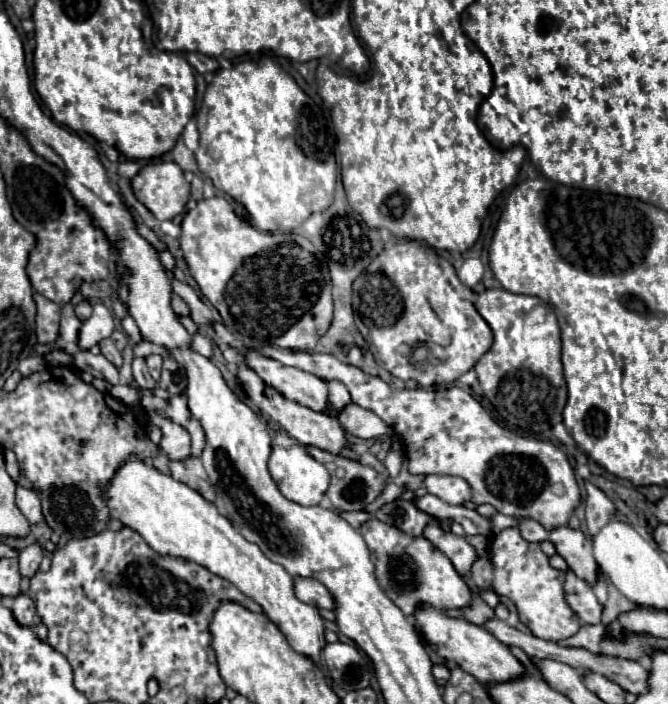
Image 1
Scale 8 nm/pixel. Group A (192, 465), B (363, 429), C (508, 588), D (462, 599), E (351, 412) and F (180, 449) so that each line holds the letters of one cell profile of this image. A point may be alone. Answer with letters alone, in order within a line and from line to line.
A
B E
C
D
F

